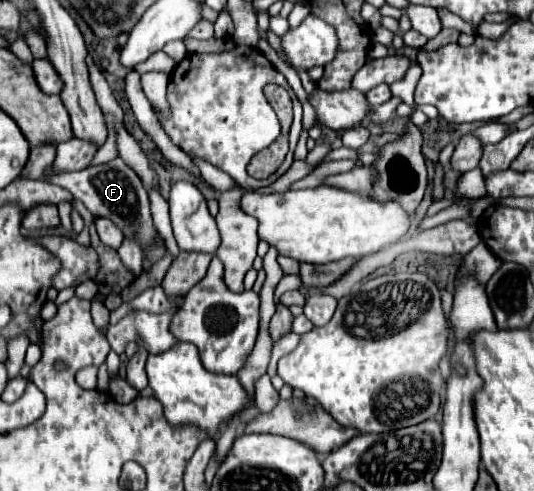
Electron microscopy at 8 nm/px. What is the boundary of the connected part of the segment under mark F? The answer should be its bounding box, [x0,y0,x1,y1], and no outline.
[48,159,168,265]

